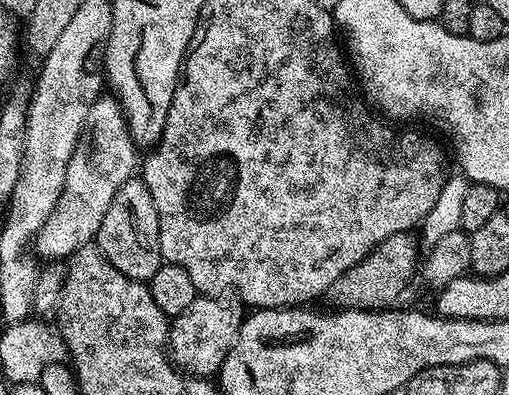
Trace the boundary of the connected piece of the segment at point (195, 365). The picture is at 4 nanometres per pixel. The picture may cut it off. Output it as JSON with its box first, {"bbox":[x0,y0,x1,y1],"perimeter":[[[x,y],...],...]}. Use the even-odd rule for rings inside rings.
{"bbox":[168,295,244,379],"perimeter":[[[200,295],[186,310],[180,311],[178,317],[170,321],[168,352],[173,364],[181,372],[210,379],[224,363],[244,320],[243,306],[233,305],[226,300],[230,299],[223,299],[218,295]]]}

